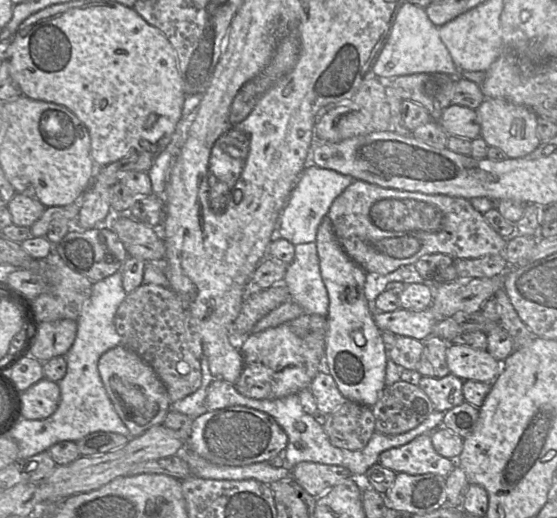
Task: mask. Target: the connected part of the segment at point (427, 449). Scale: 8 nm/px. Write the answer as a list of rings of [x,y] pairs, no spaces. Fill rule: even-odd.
[[[421,434],[407,444],[383,451],[378,463],[396,473],[430,473],[446,478],[455,467],[455,461],[435,451],[430,434]]]

